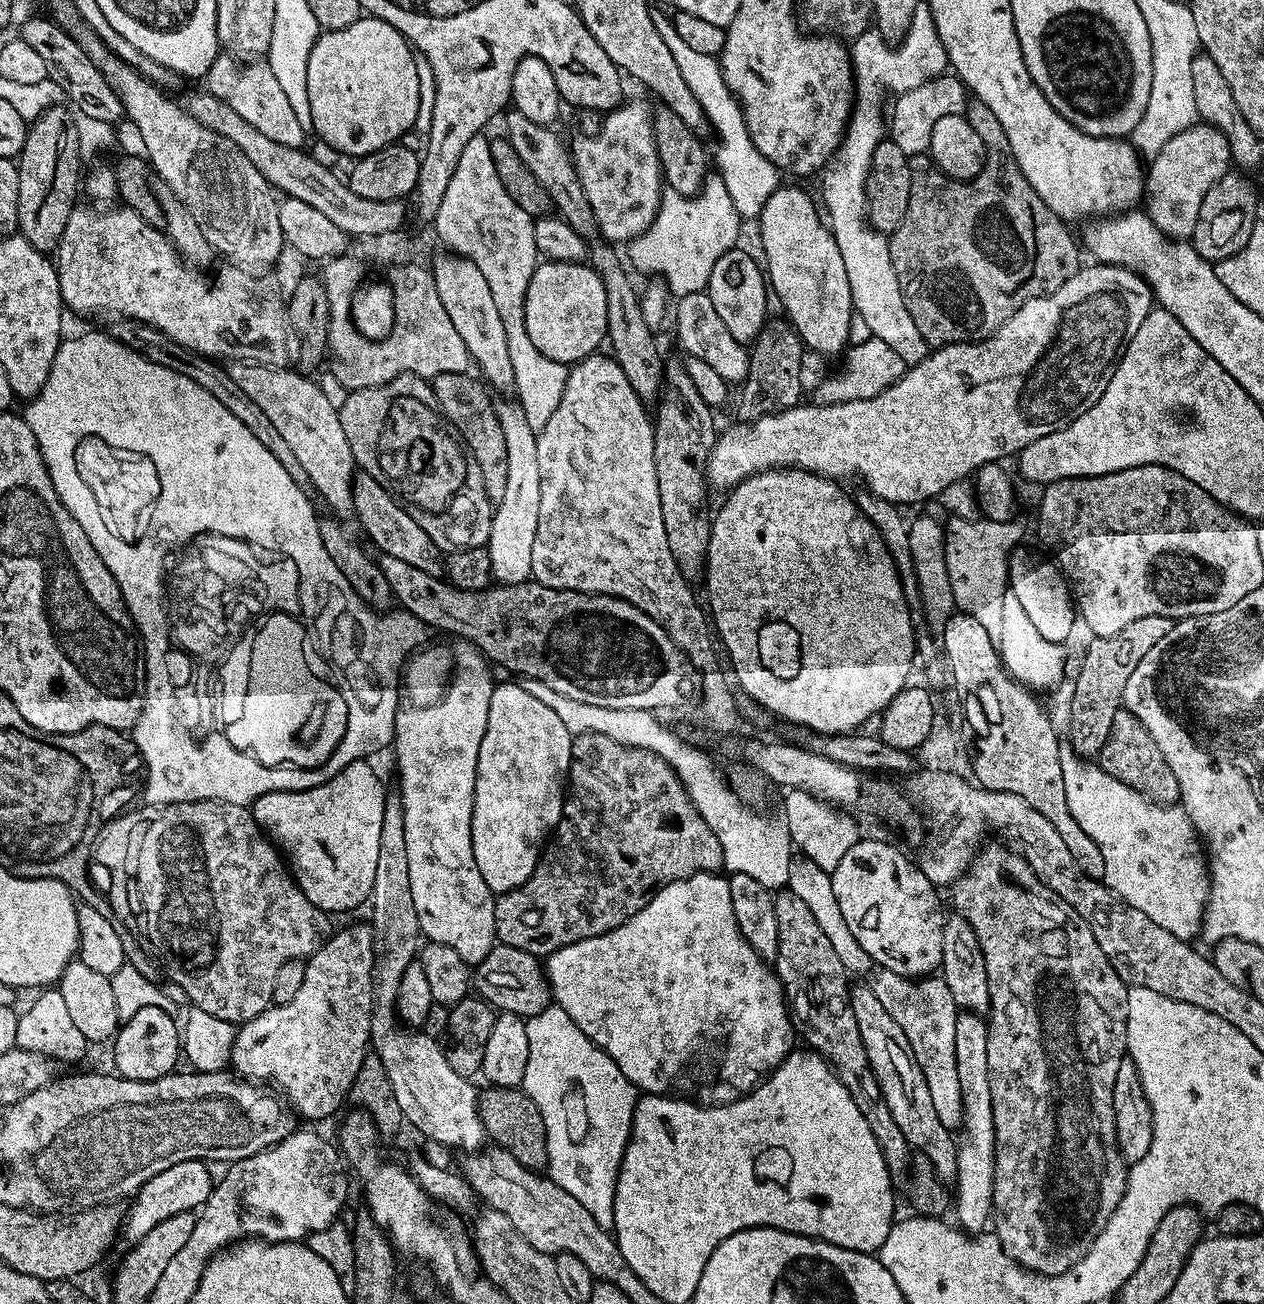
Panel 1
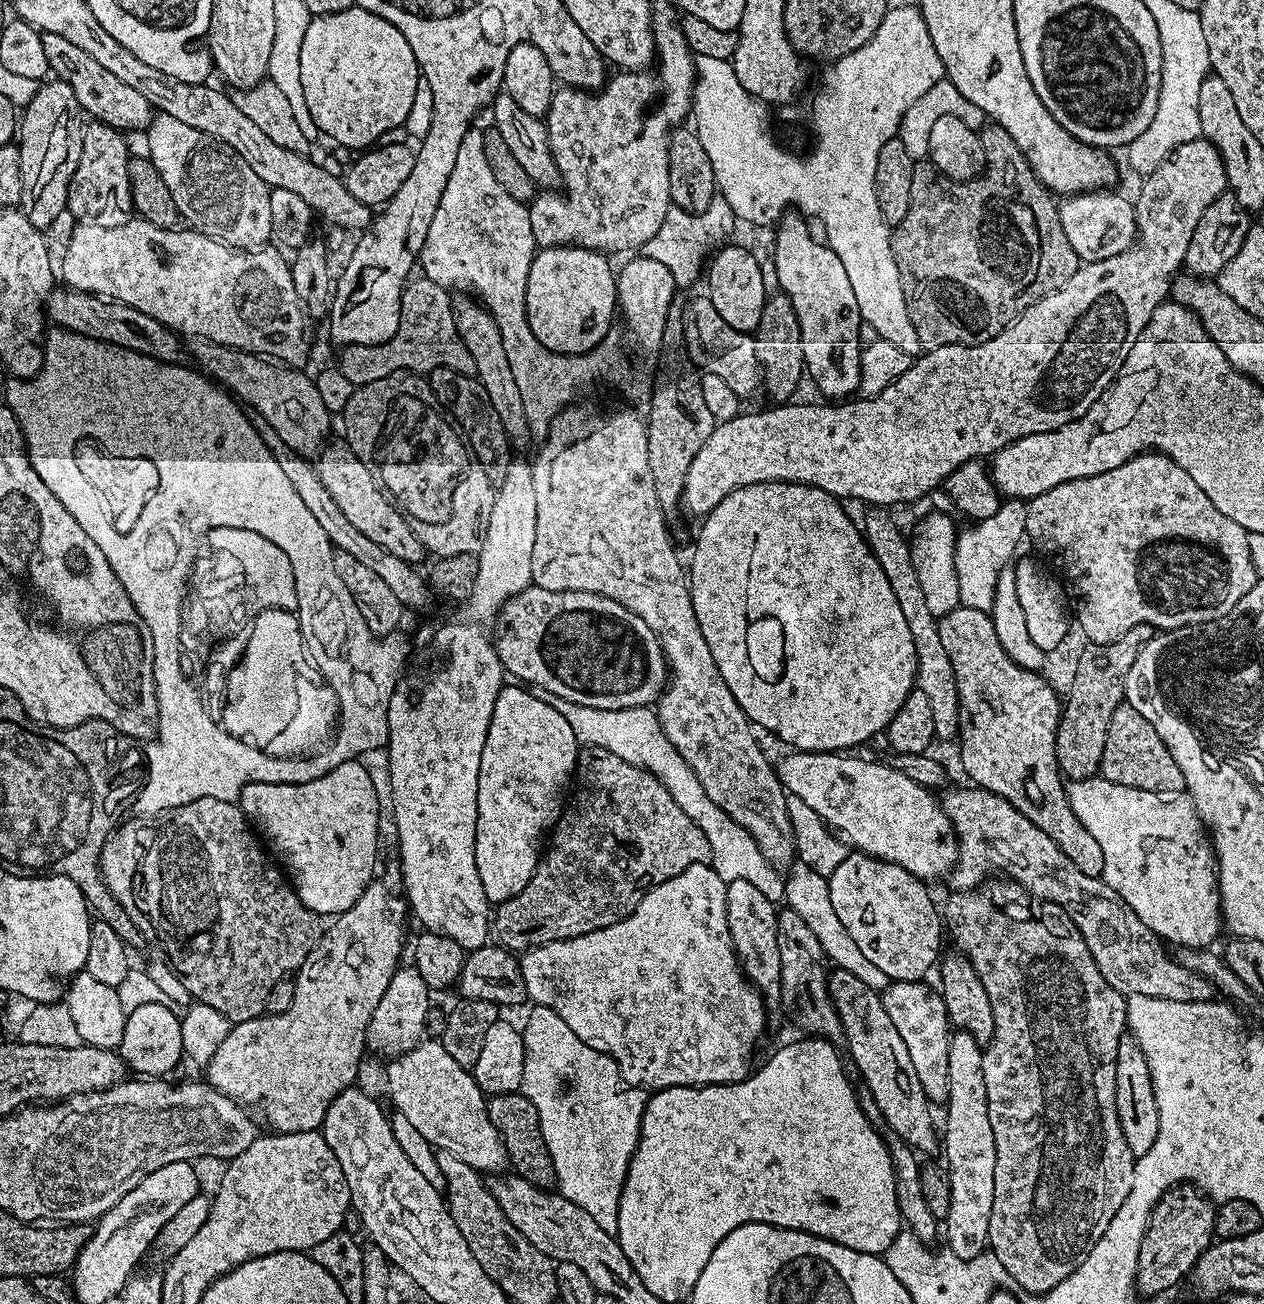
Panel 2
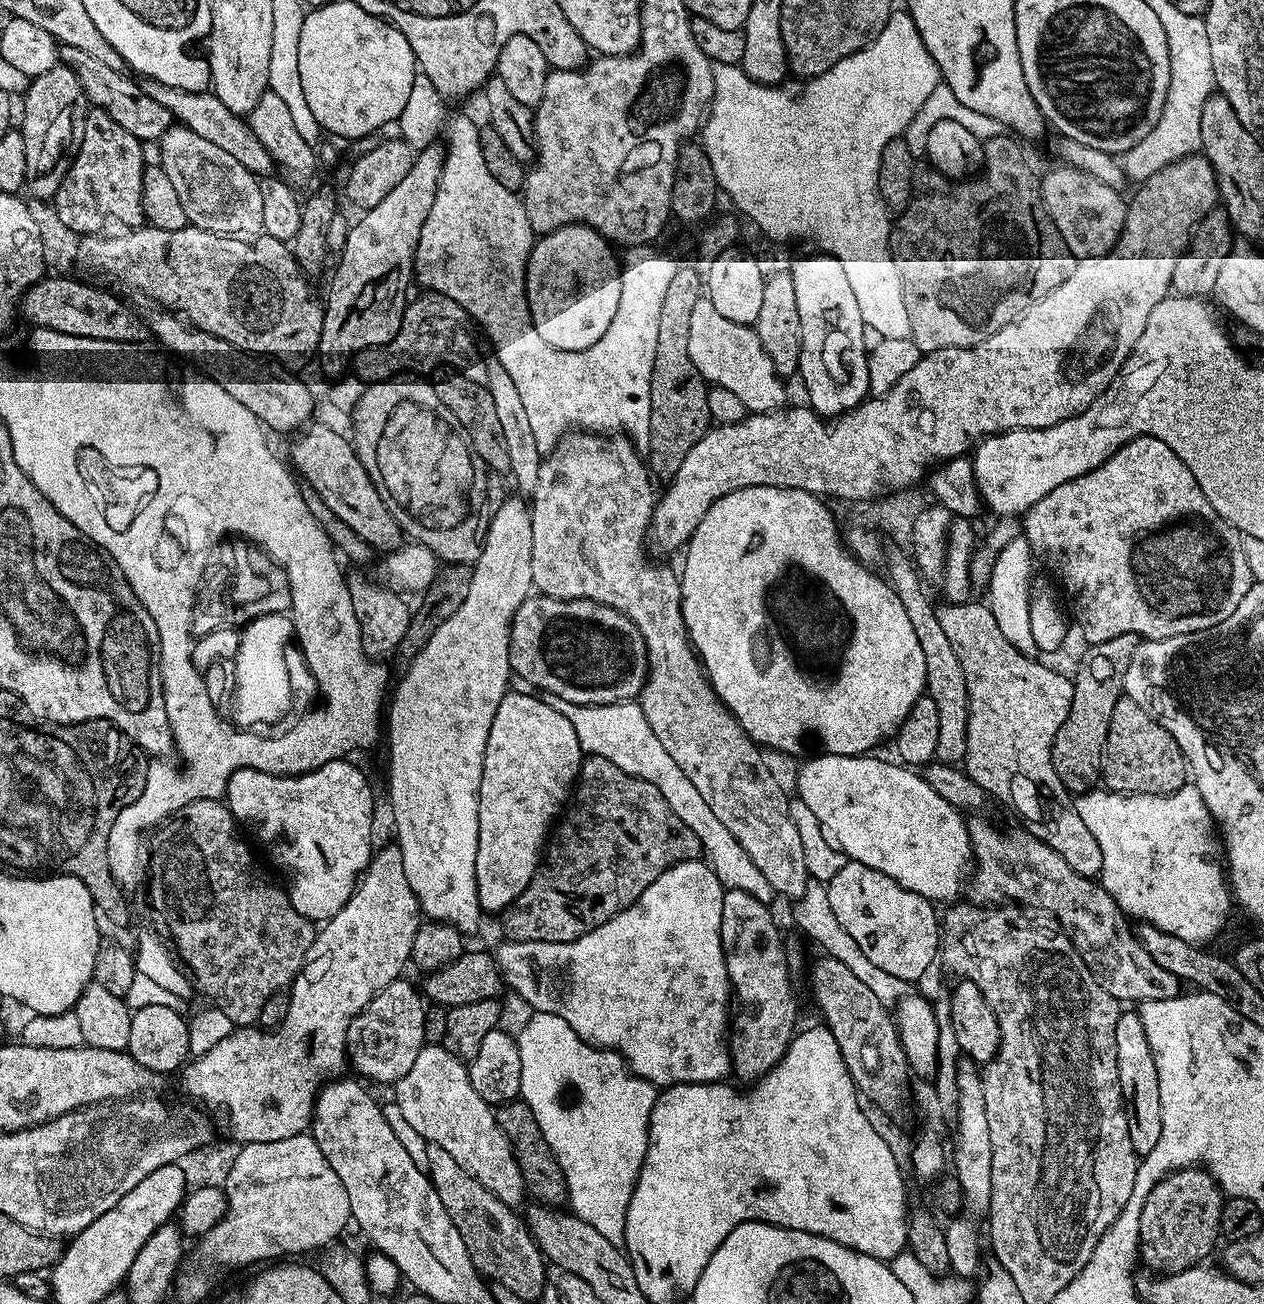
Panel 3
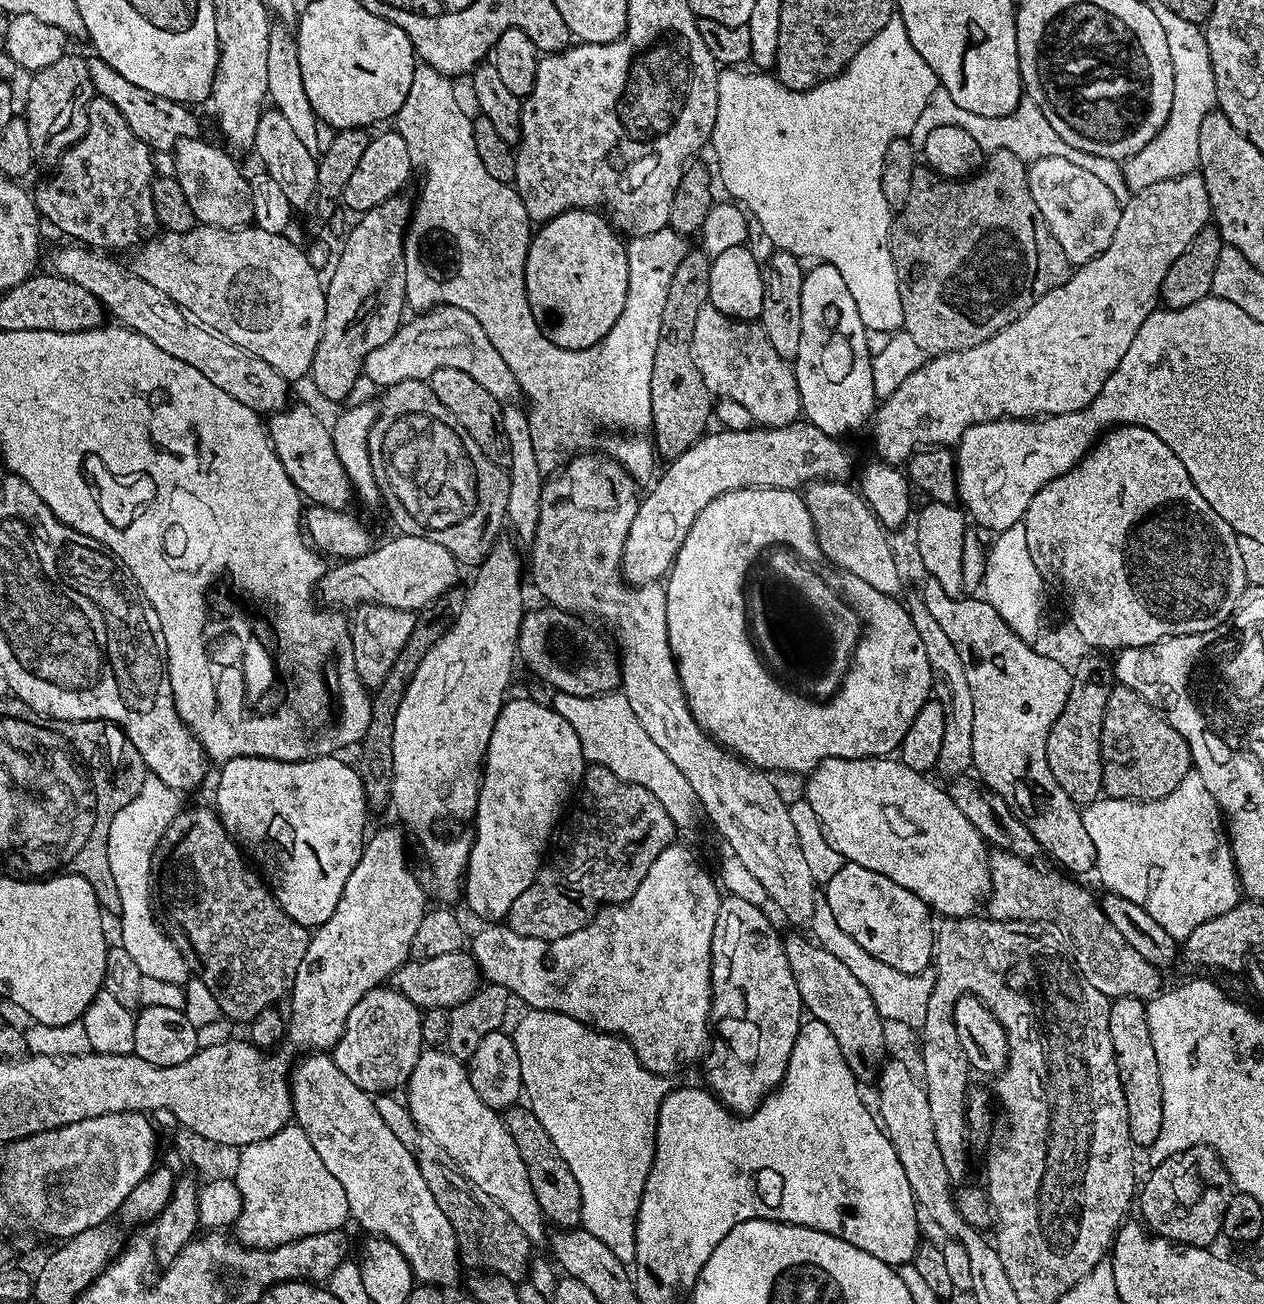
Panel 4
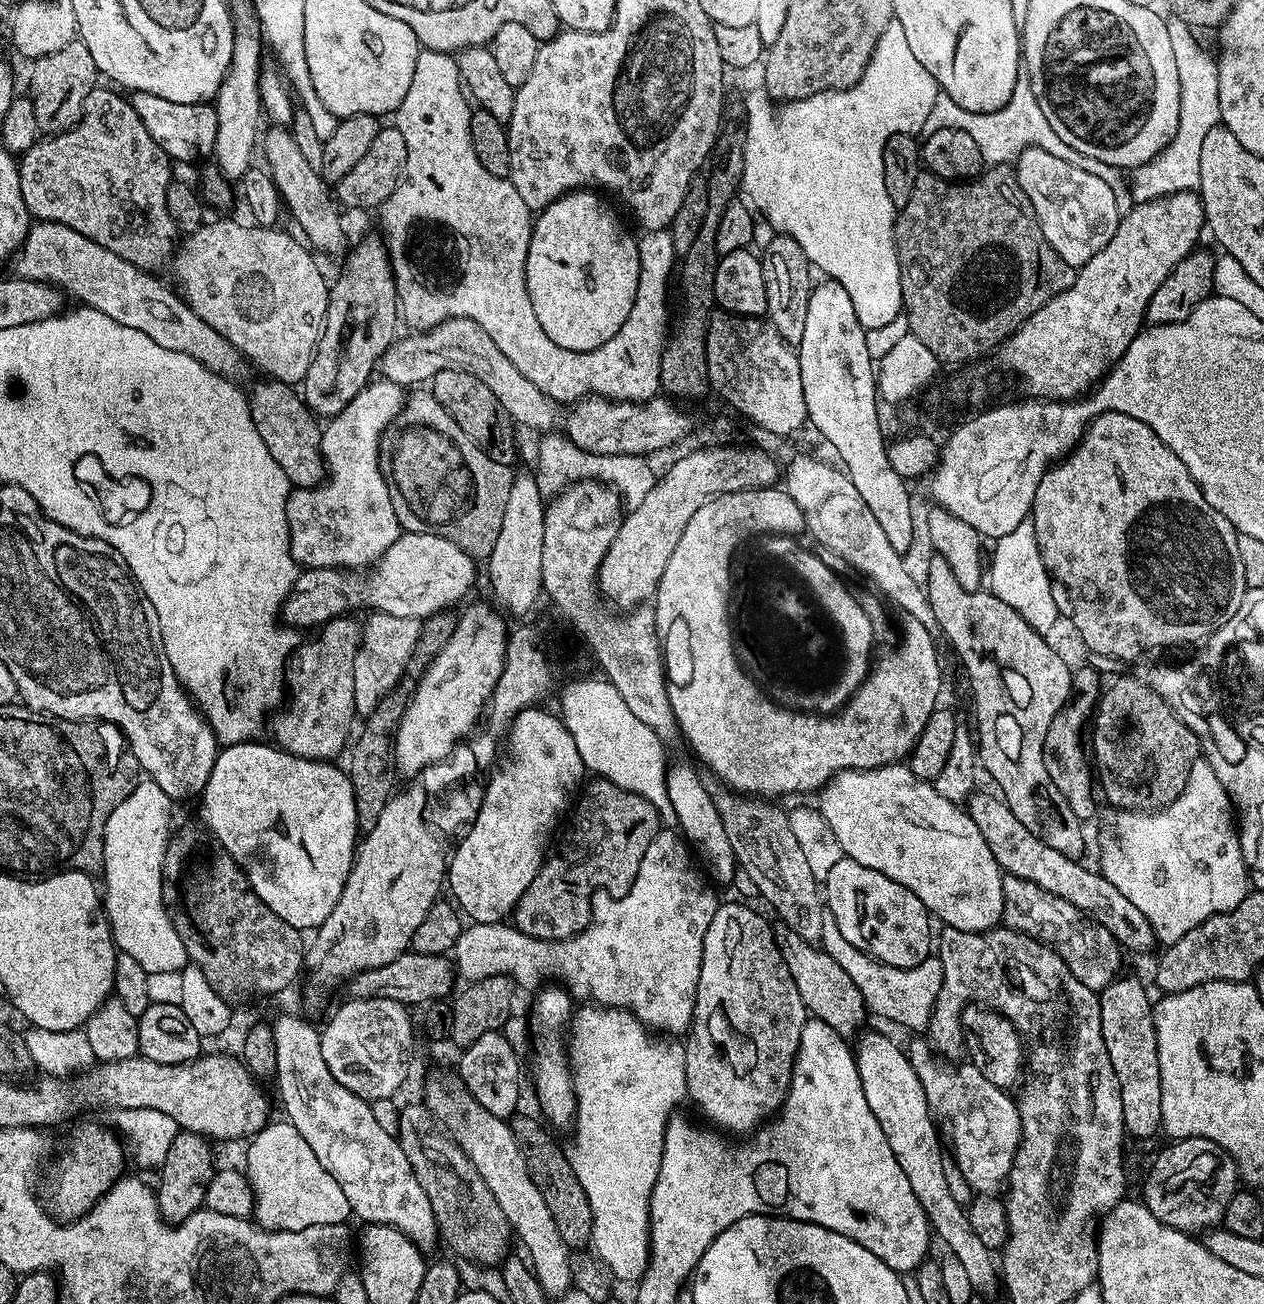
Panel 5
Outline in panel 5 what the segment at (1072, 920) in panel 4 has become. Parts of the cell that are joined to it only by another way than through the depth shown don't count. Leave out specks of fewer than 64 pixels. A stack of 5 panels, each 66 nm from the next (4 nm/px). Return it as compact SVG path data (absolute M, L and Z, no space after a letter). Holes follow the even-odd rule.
M1005 875L1004 879L1004 914L1003 927L1013 928L1045 944L1055 948L1056 953L1068 964L1068 969L1082 982L1082 986L1090 986L1097 994L1121 975L1120 955L1122 949L1119 942L1096 920L1092 920L1085 912L1078 910L1066 898L1058 898L1042 886L1034 886L1034 882L1026 882L1026 878Z

